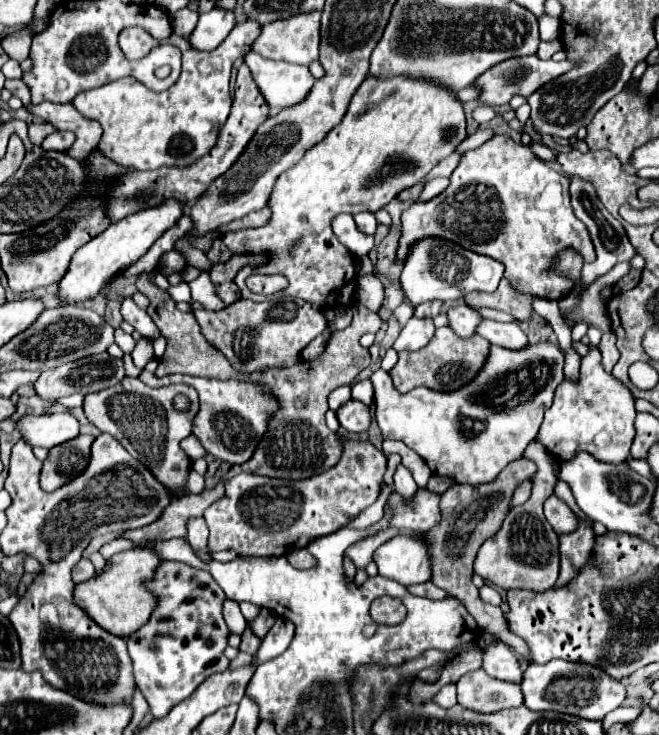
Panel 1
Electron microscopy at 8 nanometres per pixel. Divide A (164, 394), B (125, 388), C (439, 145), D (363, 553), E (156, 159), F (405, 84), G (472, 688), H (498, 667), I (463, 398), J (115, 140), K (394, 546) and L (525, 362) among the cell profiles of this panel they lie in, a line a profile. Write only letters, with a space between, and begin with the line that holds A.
A B
C F
D
E J
G
H
I L
K

